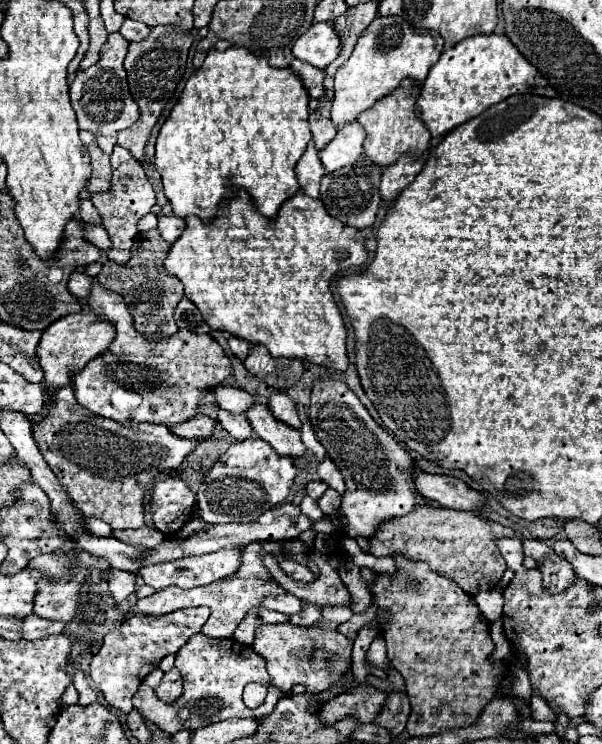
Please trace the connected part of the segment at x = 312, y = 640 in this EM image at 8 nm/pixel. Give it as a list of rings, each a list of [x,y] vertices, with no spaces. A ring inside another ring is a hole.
[[[322,609],[324,625],[316,625],[316,629],[300,629],[292,623],[282,625],[262,625],[256,631],[256,639],[252,649],[260,653],[268,661],[268,673],[276,687],[280,687],[286,695],[292,695],[292,687],[298,683],[306,685],[310,693],[328,691],[332,681],[338,681],[340,673],[350,667],[352,641],[336,631],[336,627],[348,621],[354,613],[350,609]]]

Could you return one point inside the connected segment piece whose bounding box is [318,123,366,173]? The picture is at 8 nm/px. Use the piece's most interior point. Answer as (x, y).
(346, 148)

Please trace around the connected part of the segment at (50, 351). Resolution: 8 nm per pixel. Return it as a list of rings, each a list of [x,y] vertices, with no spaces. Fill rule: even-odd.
[[[92,311],[72,313],[72,315],[66,315],[66,317],[60,317],[58,321],[54,321],[42,333],[42,339],[36,347],[36,359],[38,359],[38,365],[44,371],[44,379],[42,379],[44,403],[46,405],[52,403],[52,395],[56,393],[56,389],[72,385],[74,373],[84,369],[84,365],[90,361],[90,357],[108,349],[112,339],[114,339],[114,327],[110,323],[102,321]]]

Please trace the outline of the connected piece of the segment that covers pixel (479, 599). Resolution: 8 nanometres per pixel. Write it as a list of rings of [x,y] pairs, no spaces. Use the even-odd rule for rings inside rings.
[[[482,591],[476,593],[476,605],[480,609],[480,613],[488,619],[488,621],[496,621],[502,615],[502,607],[504,607],[504,599],[500,591]]]

